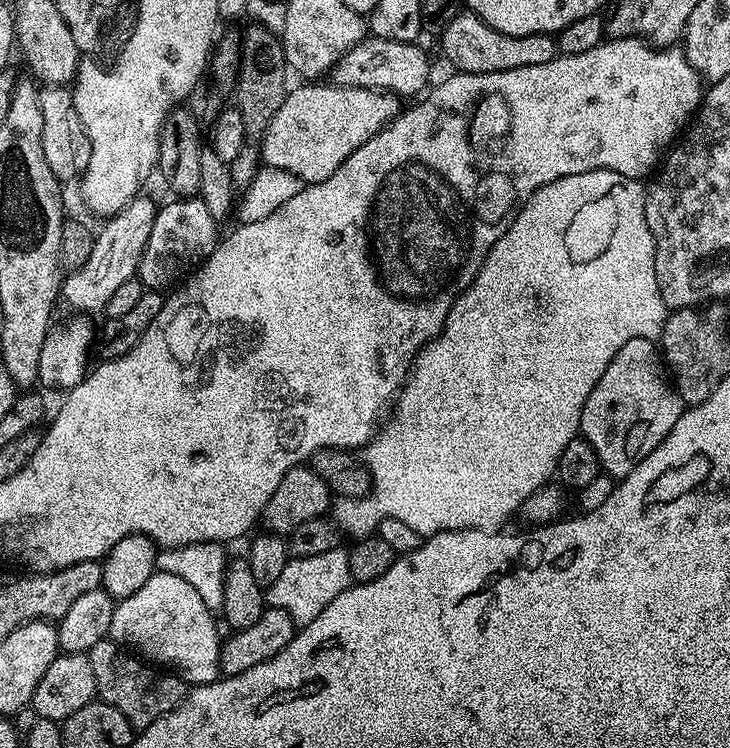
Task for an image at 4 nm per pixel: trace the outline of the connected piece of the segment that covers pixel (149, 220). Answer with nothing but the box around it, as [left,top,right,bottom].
[62,194,158,313]

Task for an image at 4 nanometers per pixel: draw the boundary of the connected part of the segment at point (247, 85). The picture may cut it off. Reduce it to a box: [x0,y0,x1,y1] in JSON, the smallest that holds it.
[234,22,289,142]

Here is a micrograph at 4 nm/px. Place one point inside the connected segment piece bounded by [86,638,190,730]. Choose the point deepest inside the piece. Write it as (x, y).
(144, 692)

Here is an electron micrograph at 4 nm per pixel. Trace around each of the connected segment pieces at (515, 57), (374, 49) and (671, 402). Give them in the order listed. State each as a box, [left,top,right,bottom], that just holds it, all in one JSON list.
[[439,10,556,74],[331,35,429,98],[579,338,685,478]]

